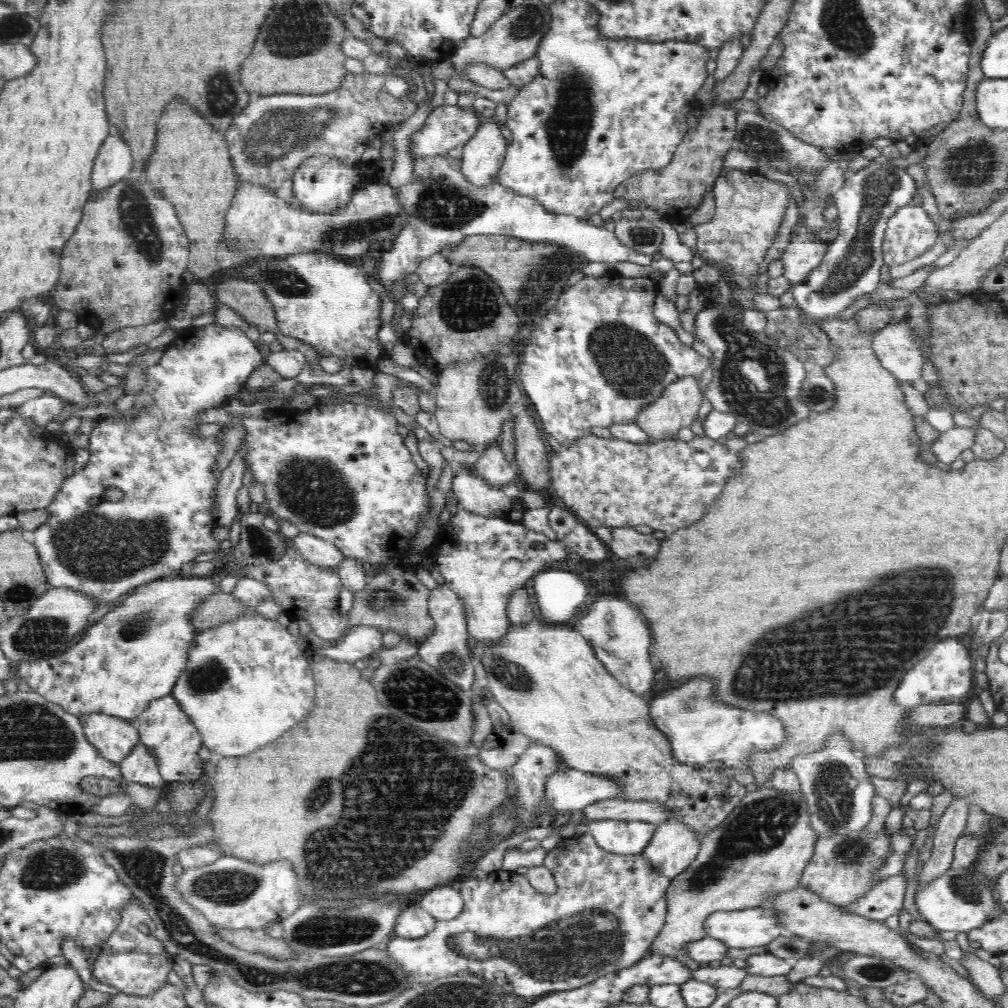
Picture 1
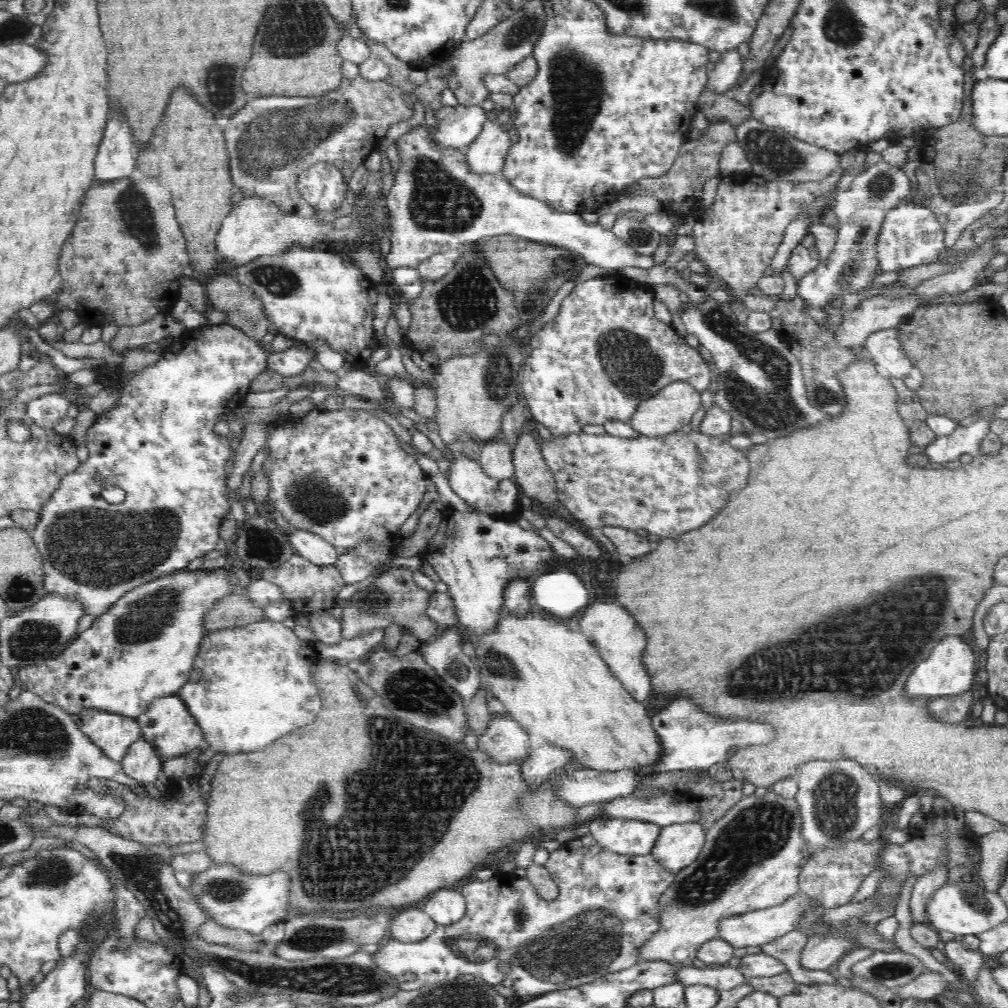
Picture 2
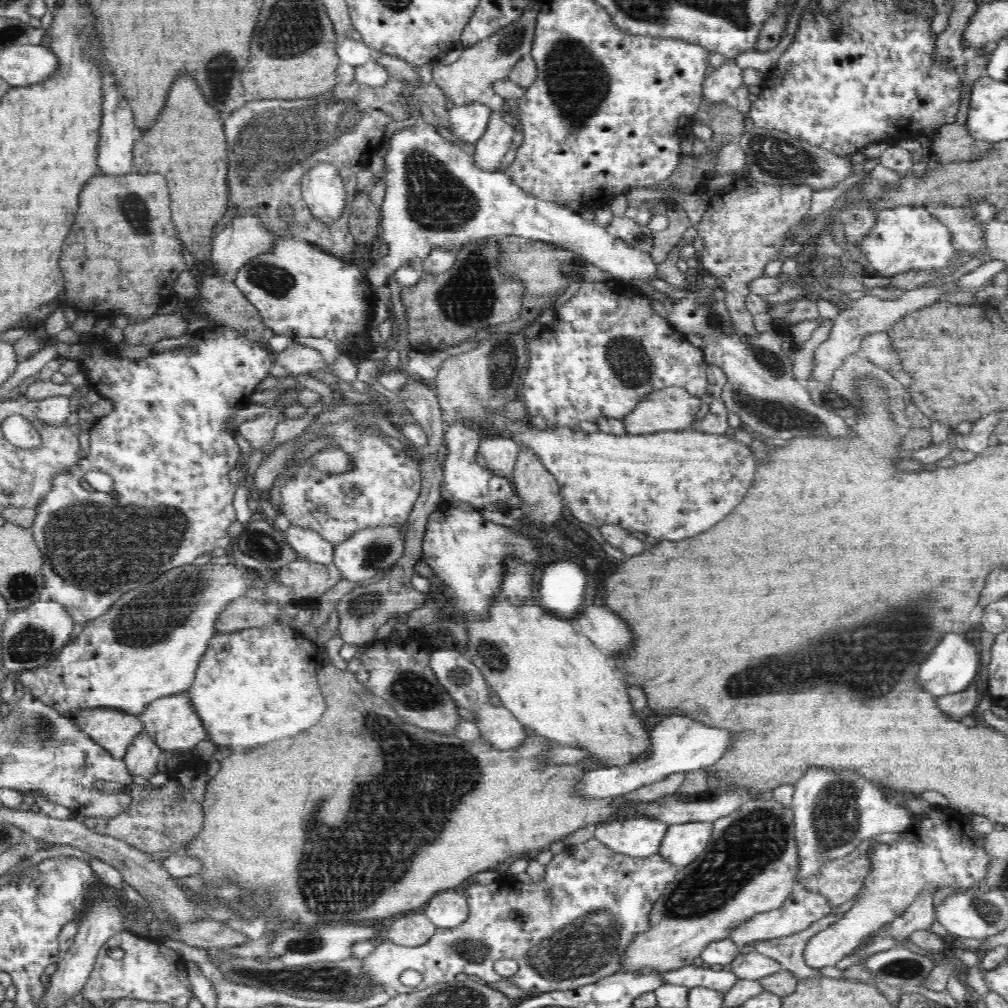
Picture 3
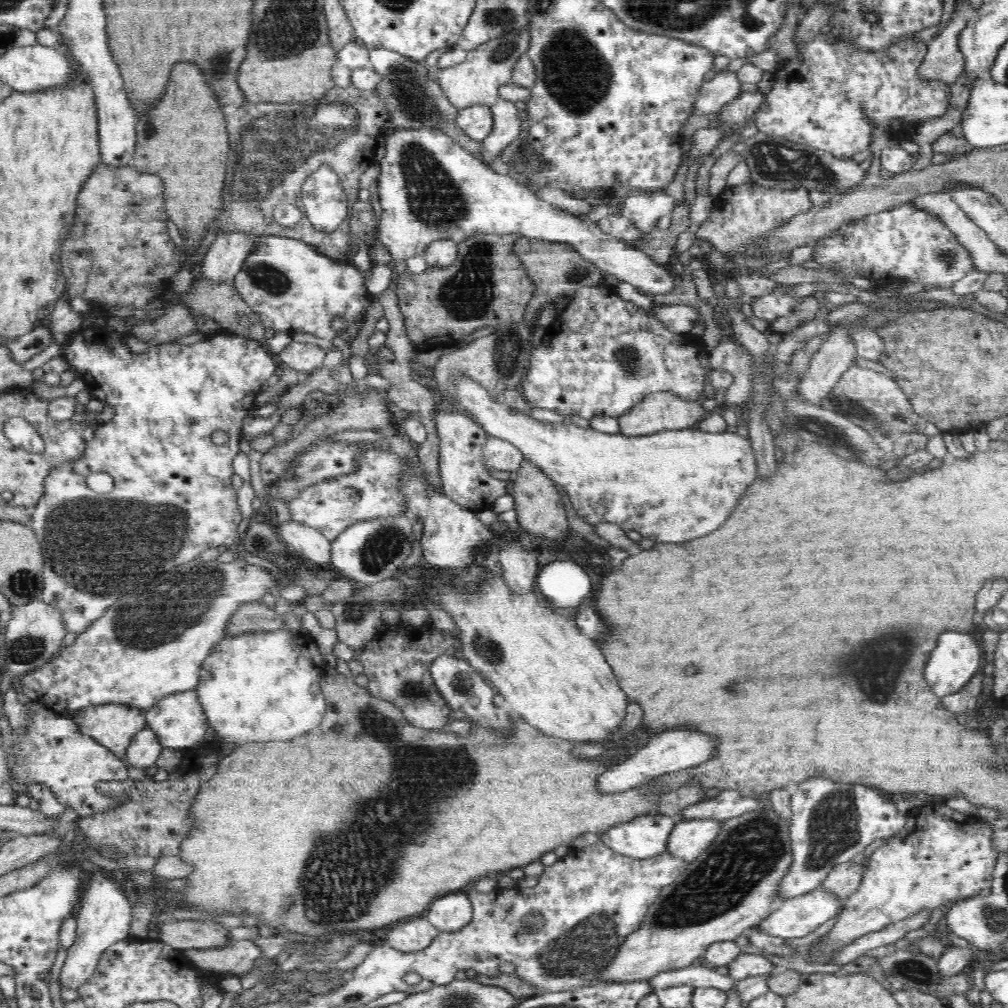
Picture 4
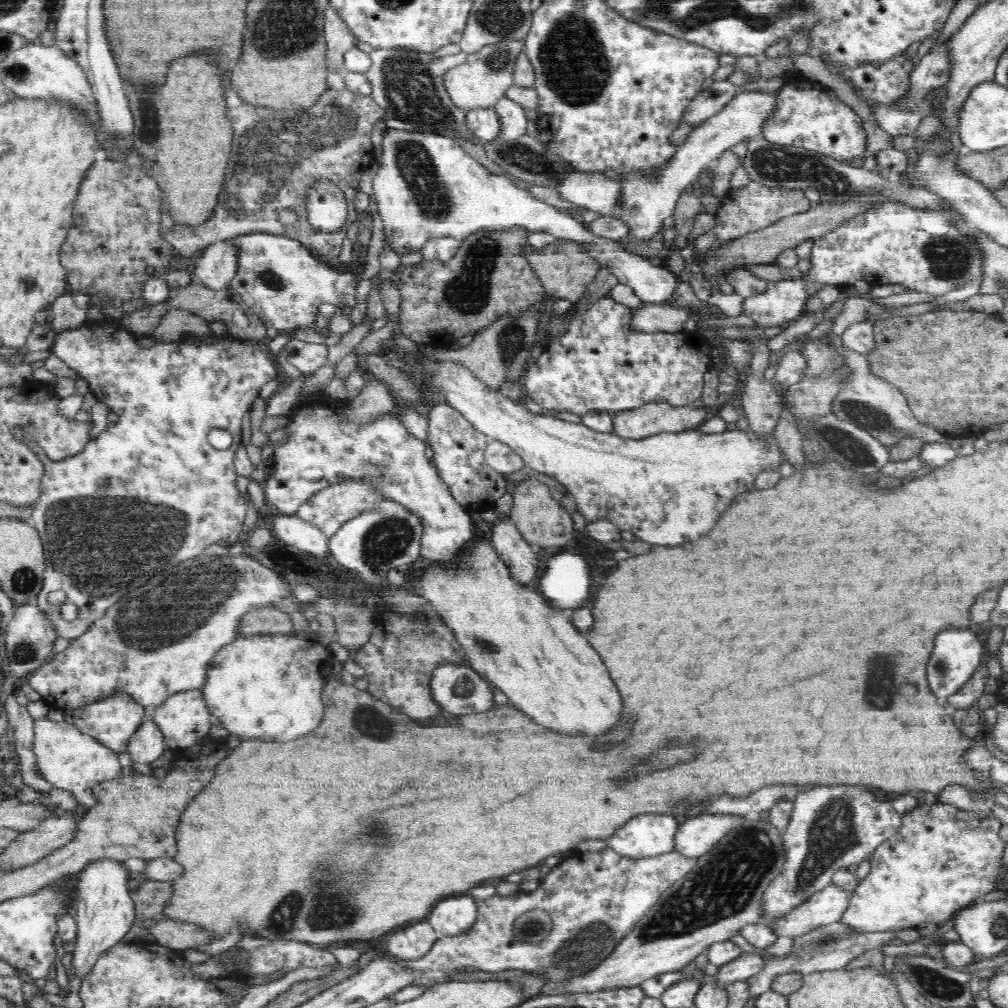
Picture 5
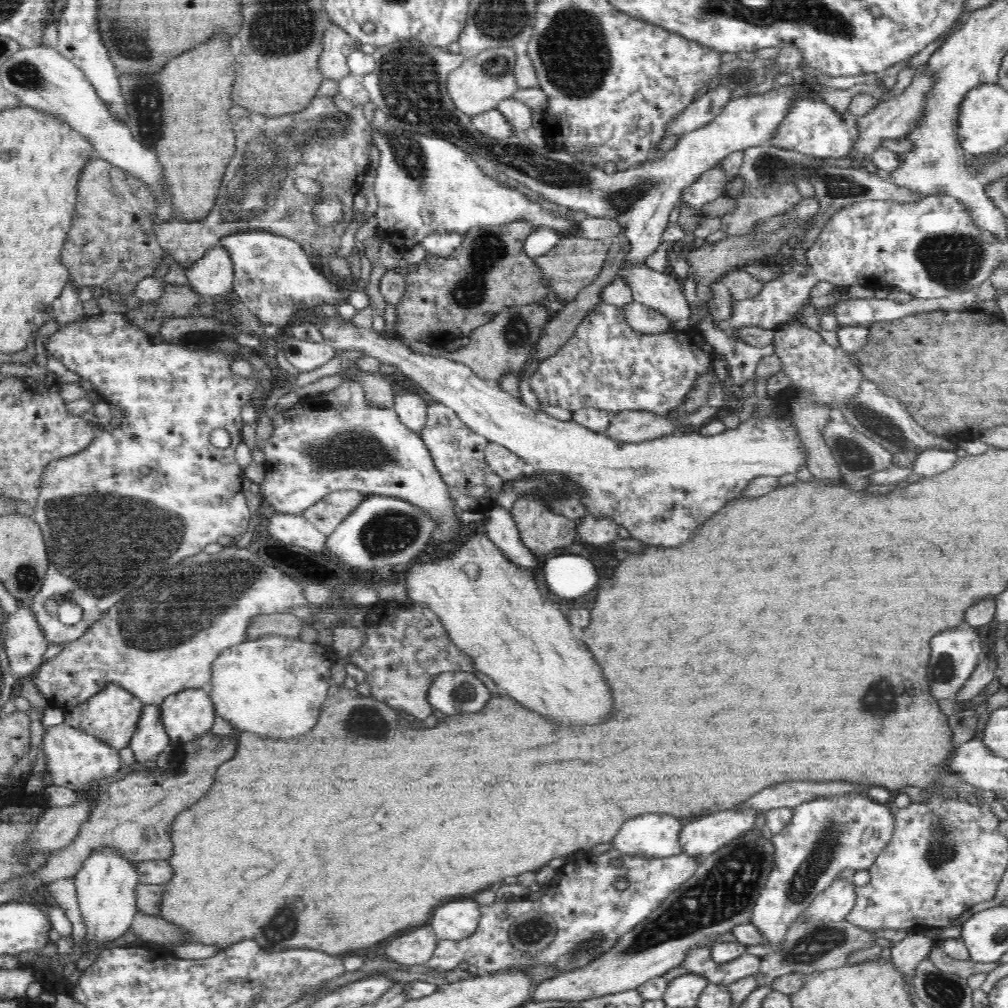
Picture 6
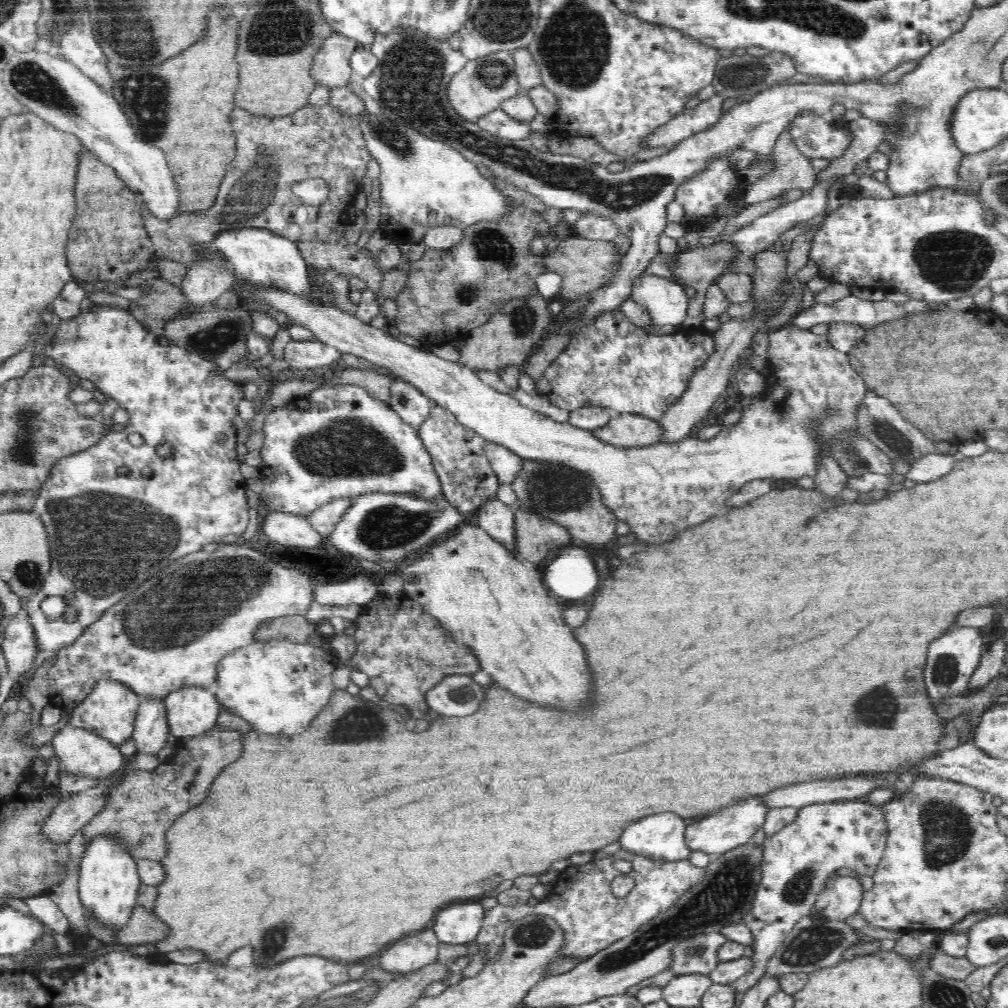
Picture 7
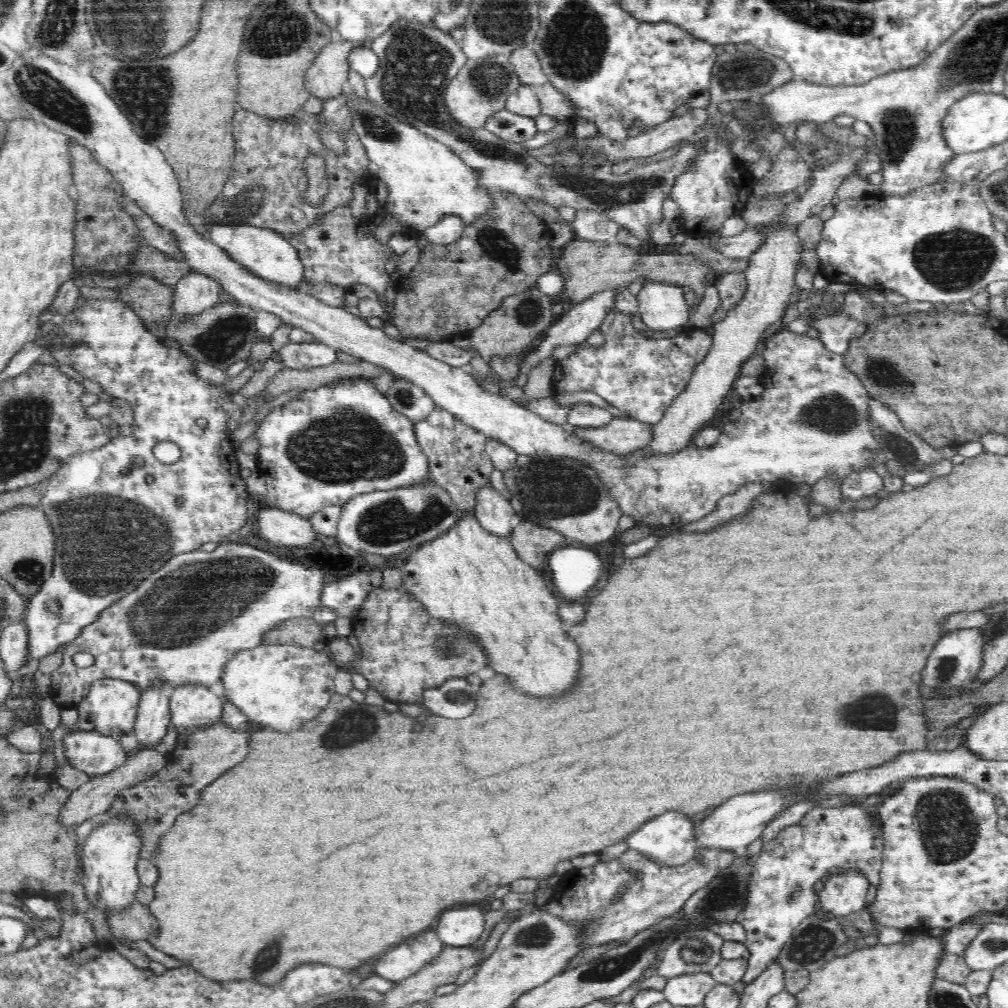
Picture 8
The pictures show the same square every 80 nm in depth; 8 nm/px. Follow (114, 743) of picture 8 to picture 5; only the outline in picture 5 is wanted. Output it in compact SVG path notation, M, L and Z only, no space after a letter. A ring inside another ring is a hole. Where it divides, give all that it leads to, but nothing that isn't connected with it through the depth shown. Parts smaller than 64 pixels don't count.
M46 717L34 720L33 752L37 758L37 767L42 777L53 788L68 790L80 805L78 811L86 812L94 808L93 788L98 783L114 780L122 776L122 766L118 761L118 753L110 750L105 744L88 736L79 728L66 721L50 721Z

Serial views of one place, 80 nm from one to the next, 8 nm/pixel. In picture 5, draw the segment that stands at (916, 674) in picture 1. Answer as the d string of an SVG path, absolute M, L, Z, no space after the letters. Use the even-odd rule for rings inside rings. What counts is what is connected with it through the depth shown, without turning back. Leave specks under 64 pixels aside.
M975 628L944 630L936 636L934 648L929 656L927 665L927 681L935 696L945 701L946 698L962 688L973 672L985 662L984 646L978 640Z

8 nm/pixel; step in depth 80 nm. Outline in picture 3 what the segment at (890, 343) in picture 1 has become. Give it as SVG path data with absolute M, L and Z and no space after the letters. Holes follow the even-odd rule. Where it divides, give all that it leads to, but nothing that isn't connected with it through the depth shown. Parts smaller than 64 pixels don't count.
M885 331L874 332L864 336L858 349L874 365L886 370L886 372L902 371L900 359L898 359L896 352L893 352L890 337L886 335Z

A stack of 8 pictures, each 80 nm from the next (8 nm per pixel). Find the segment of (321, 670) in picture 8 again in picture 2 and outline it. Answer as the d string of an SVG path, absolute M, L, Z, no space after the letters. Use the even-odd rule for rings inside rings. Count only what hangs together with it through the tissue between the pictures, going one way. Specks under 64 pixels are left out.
M268 618L240 627L210 631L202 638L198 656L190 670L190 680L186 680L176 694L186 703L204 733L204 742L208 742L212 750L228 752L228 755L252 752L316 720L322 704L312 676L315 655L312 643L300 640L282 622Z

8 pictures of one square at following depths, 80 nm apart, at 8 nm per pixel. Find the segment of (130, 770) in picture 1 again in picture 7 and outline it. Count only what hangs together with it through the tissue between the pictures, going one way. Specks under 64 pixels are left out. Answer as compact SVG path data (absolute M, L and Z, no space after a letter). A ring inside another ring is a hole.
M146 697L139 704L132 738L137 753L156 753L166 746L169 724L162 697Z

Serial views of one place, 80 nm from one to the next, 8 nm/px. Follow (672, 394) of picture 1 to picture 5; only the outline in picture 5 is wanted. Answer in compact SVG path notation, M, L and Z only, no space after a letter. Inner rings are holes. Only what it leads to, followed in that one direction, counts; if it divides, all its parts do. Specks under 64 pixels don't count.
M650 402L629 411L615 413L612 433L635 440L662 432L680 433L687 429L697 429L710 415L700 403L672 406L667 402Z

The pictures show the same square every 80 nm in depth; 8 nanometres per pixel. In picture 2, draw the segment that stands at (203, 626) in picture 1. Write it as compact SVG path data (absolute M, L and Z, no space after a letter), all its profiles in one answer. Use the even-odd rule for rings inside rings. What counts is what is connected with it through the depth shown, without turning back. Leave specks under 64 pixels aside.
M230 594L224 596L214 604L214 608L208 611L204 618L204 627L208 632L220 630L222 628L234 628L266 620L264 609L256 603L252 603L244 595Z

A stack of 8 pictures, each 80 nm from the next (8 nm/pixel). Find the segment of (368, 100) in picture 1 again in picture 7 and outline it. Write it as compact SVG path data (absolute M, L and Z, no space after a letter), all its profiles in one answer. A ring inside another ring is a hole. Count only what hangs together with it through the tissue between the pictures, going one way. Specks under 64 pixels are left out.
M329 102L324 106L310 106L298 109L296 112L280 117L264 117L254 116L246 110L236 108L230 116L232 120L232 128L236 132L236 158L232 162L232 168L228 170L224 184L218 192L218 198L215 203L205 211L199 213L182 213L174 216L172 220L158 220L147 209L142 209L139 213L143 218L143 227L146 229L147 235L155 246L155 256L158 259L173 260L177 263L187 264L197 258L197 248L195 244L212 245L212 239L219 233L230 229L241 228L261 228L278 233L280 236L286 236L291 241L330 241L333 243L341 238L345 226L349 222L349 210L355 203L355 198L361 192L362 178L366 174L368 162L371 156L366 148L365 140L359 125L359 114L348 116L339 112ZM308 178L322 178L328 183L329 196L328 202L338 206L338 210L334 210L332 214L326 214L330 218L326 218L324 222L320 222L320 212L307 212L308 218L302 224L297 224L296 220L292 220L292 214L286 214L286 218L282 216L282 212L286 212L282 208L286 206L305 206L308 204L302 202L294 193L292 186L300 180L308 180Z

